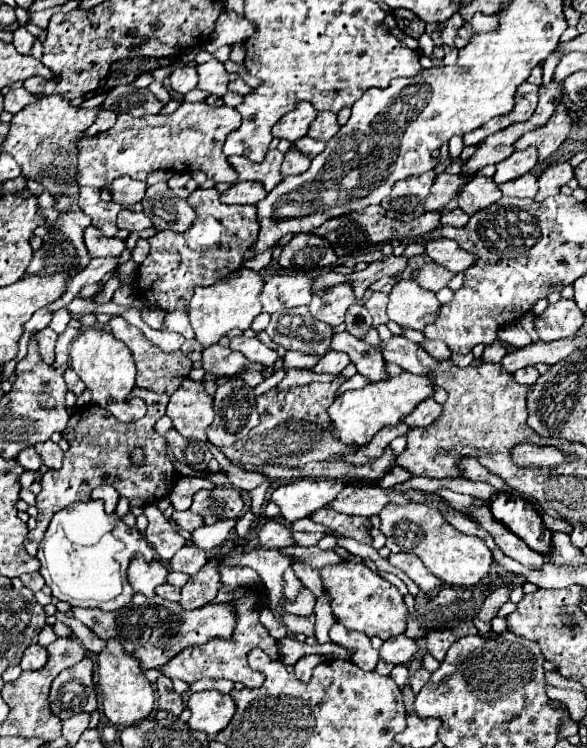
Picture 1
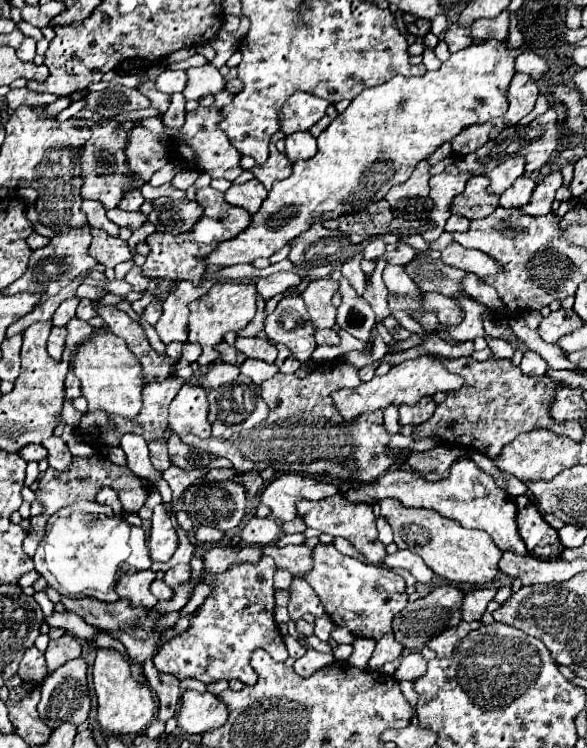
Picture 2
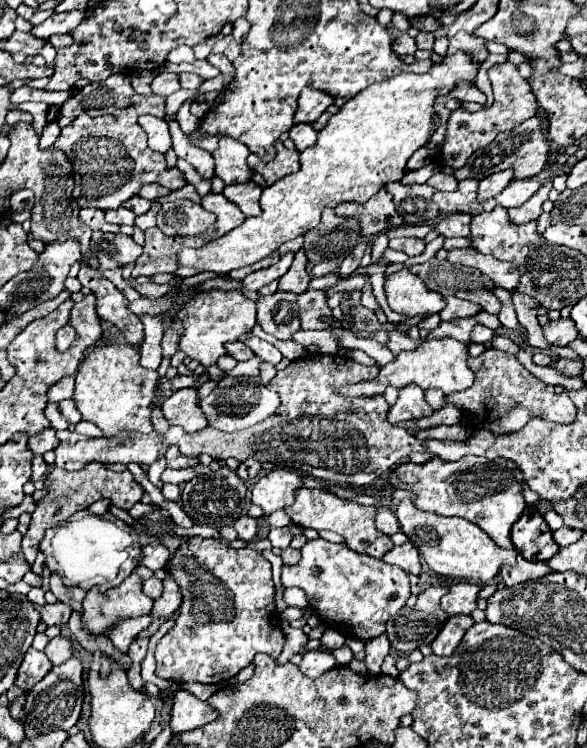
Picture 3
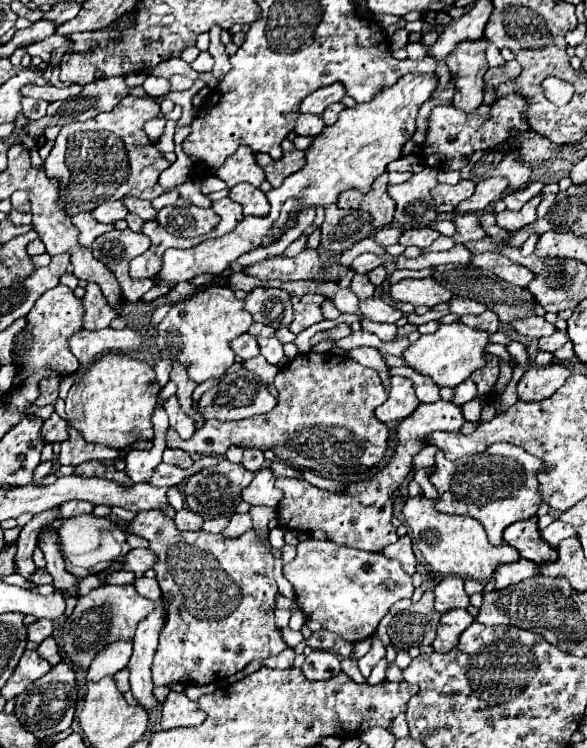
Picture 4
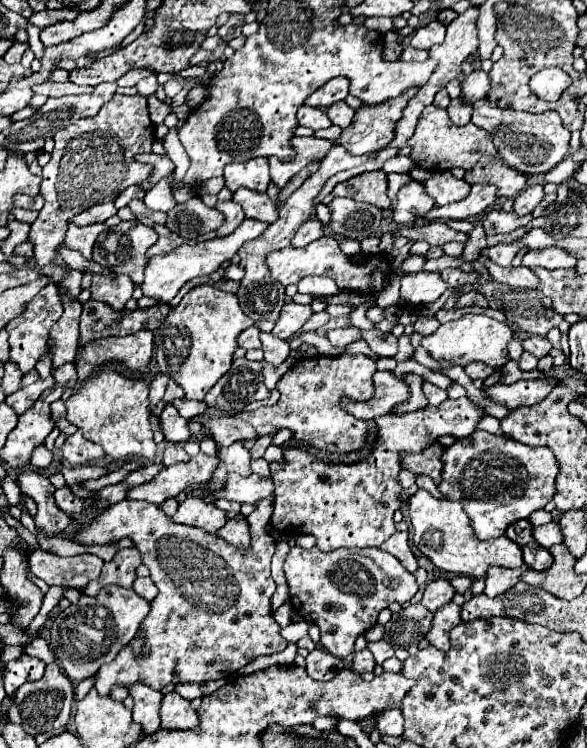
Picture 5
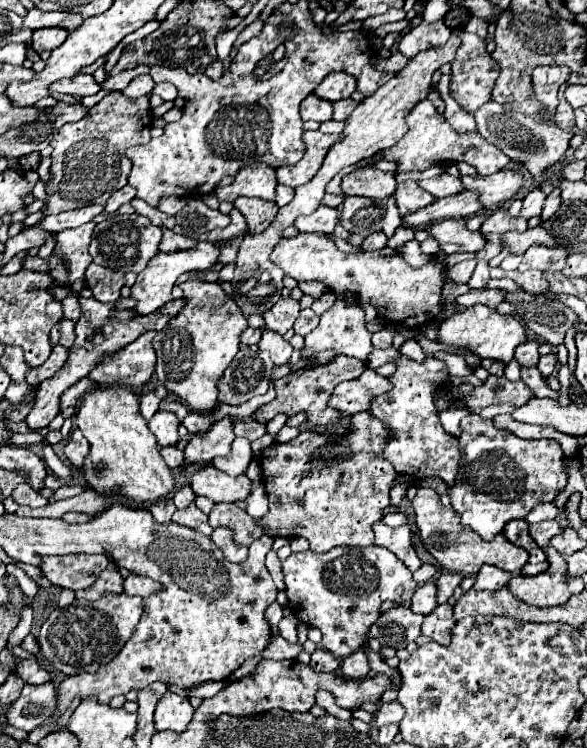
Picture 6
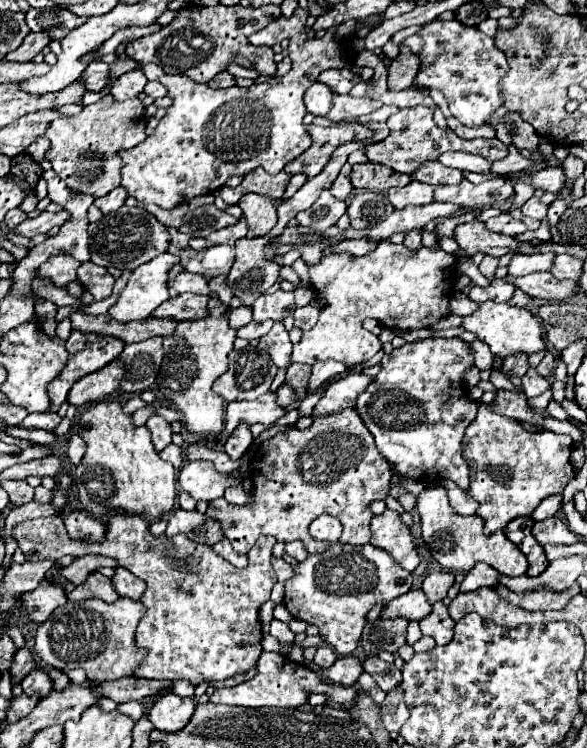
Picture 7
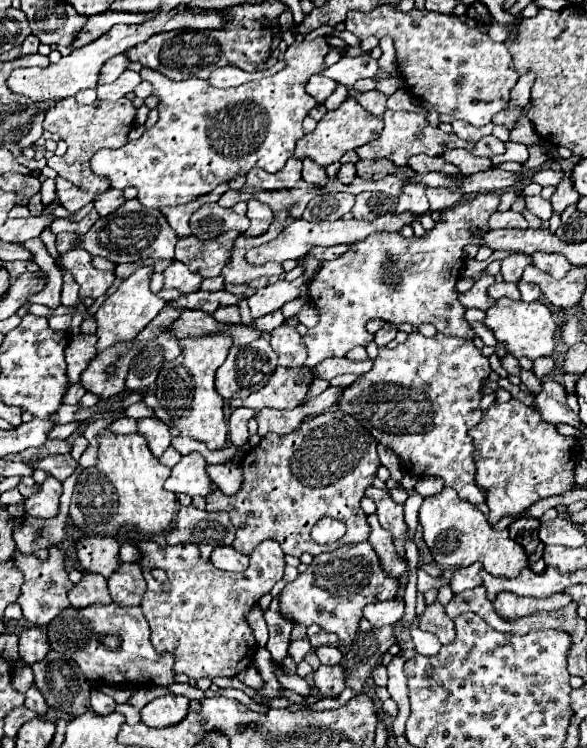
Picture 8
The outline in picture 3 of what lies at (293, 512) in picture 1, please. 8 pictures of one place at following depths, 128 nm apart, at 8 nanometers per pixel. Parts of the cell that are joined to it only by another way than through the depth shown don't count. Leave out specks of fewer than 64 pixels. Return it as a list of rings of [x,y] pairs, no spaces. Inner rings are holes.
[[[286,468],[270,470],[260,476],[252,488],[252,504],[258,504],[266,514],[282,510],[294,502],[294,492],[302,486],[302,476]]]

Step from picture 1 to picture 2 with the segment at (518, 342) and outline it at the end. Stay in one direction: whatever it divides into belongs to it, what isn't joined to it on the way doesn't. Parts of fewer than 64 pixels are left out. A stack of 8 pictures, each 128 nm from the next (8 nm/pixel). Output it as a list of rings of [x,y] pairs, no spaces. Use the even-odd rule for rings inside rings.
[[[528,350],[528,352],[524,352],[524,360],[520,362],[520,368],[528,376],[539,376],[546,373],[548,364],[546,364],[546,360],[540,354]]]

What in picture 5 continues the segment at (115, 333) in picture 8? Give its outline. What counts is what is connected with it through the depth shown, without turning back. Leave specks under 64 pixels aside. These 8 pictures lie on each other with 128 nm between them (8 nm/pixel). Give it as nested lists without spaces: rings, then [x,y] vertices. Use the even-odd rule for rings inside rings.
[[[244,220],[232,234],[228,234],[224,238],[204,240],[204,242],[194,244],[194,246],[180,246],[180,248],[168,252],[168,254],[150,258],[148,266],[146,266],[146,272],[144,272],[144,282],[142,282],[144,296],[150,296],[150,298],[158,300],[160,304],[170,304],[170,300],[176,296],[176,292],[182,288],[182,284],[186,284],[192,278],[210,276],[212,272],[216,272],[220,268],[220,264],[224,260],[230,260],[244,242],[258,238],[262,234],[262,230],[266,230],[266,226],[268,226],[266,222]]]

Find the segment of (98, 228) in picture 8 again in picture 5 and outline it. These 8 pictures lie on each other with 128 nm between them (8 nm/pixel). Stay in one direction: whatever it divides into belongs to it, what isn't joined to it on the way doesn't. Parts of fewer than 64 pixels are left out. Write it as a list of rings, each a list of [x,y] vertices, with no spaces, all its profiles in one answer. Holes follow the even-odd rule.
[[[126,220],[126,222],[120,222],[118,226],[114,228],[108,228],[104,230],[96,244],[94,244],[94,254],[92,254],[92,260],[98,262],[102,268],[110,268],[110,272],[114,274],[126,274],[134,280],[134,284],[142,284],[144,280],[144,268],[146,268],[146,250],[156,242],[158,234],[154,228],[150,226],[144,226],[144,224],[138,224],[138,220]]]

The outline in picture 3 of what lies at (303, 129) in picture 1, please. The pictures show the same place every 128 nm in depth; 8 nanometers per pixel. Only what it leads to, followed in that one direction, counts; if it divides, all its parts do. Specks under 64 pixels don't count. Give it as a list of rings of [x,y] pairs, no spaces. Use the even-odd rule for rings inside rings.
[[[304,88],[298,98],[298,110],[294,116],[294,122],[314,122],[322,116],[322,112],[334,102],[334,98],[328,92]]]

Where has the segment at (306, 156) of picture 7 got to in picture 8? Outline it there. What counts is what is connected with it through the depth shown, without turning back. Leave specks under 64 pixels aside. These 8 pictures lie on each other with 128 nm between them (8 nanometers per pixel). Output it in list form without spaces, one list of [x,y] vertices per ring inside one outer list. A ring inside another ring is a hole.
[[[350,96],[350,98],[346,98],[346,100],[340,104],[340,108],[328,110],[328,112],[322,116],[322,120],[318,122],[318,126],[316,126],[314,132],[310,132],[310,134],[306,134],[306,136],[302,136],[302,138],[298,140],[296,150],[294,150],[294,156],[296,156],[296,158],[306,158],[306,156],[310,156],[310,158],[316,160],[320,166],[328,166],[328,164],[332,164],[332,162],[338,162],[344,152],[354,150],[354,148],[358,148],[358,146],[374,140],[374,138],[382,132],[382,126],[384,126],[382,118],[366,112],[358,102],[354,102],[354,96]]]

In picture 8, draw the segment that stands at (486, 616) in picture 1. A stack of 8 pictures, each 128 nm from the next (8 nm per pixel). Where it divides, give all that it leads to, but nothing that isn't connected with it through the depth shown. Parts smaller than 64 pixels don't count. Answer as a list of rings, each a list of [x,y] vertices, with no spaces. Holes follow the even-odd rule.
[[[386,600],[374,602],[364,608],[364,618],[372,624],[372,628],[380,628],[386,624],[394,624],[404,616],[404,600]]]

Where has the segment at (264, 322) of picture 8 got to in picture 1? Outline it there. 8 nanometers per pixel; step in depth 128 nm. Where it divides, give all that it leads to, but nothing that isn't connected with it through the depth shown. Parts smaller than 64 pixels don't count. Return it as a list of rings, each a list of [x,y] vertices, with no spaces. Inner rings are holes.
[[[214,344],[202,352],[202,368],[214,376],[234,376],[244,368],[250,368],[252,362],[246,360],[240,352]]]

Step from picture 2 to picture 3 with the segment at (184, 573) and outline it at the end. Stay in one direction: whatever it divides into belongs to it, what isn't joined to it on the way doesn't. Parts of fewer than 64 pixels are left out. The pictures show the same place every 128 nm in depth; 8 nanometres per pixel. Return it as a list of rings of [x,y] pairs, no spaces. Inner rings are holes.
[[[172,578],[164,580],[164,592],[158,600],[154,600],[154,608],[150,612],[152,622],[162,622],[162,620],[170,620],[174,616],[174,612],[180,608],[182,602],[182,594],[178,590],[178,584]]]

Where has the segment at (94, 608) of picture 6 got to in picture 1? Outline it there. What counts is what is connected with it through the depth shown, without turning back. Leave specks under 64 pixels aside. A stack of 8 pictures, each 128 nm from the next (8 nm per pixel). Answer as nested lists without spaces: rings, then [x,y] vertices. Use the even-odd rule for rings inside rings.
[[[136,556],[128,566],[128,580],[134,592],[140,592],[144,596],[156,596],[154,588],[158,584],[164,584],[168,576],[168,568],[160,564],[158,560],[146,562],[142,556]]]

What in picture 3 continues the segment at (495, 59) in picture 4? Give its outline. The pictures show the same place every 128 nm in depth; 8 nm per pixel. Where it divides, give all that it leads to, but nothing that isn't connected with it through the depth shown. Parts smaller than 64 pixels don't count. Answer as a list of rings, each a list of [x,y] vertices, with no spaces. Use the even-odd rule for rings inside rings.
[[[500,62],[494,64],[488,70],[488,78],[492,82],[492,90],[494,90],[494,104],[486,110],[480,112],[466,112],[466,110],[454,110],[448,118],[446,124],[446,140],[440,146],[440,166],[450,166],[454,170],[462,168],[466,164],[466,160],[470,158],[472,152],[476,152],[478,148],[488,146],[500,132],[512,130],[518,124],[522,124],[524,120],[532,118],[538,114],[538,104],[536,98],[528,86],[528,82],[518,74],[518,68],[510,62]]]

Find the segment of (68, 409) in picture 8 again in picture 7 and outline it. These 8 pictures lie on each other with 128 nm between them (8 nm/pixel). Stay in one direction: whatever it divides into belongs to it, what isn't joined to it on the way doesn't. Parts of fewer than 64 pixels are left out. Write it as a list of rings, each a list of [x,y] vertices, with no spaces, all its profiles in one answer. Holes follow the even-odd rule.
[[[46,412],[46,414],[28,414],[28,418],[20,424],[22,428],[42,428],[42,430],[54,430],[62,418],[56,412]]]

